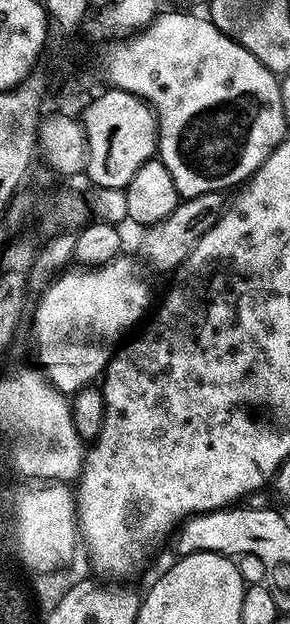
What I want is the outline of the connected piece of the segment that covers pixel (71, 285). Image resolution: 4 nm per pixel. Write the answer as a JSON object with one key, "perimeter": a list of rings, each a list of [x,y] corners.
{"perimeter":[[[122,254],[106,264],[65,270],[40,293],[41,301],[33,312],[36,363],[46,379],[64,394],[90,387],[96,381],[93,379],[104,373],[128,332],[146,319],[150,311],[149,284],[141,273],[142,265],[134,260]]]}

